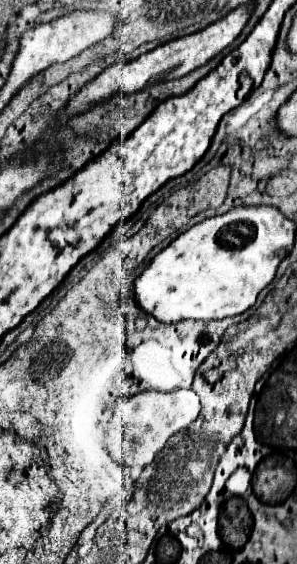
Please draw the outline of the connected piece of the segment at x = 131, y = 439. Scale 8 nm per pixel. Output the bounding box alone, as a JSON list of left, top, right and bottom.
[106,389,200,469]

